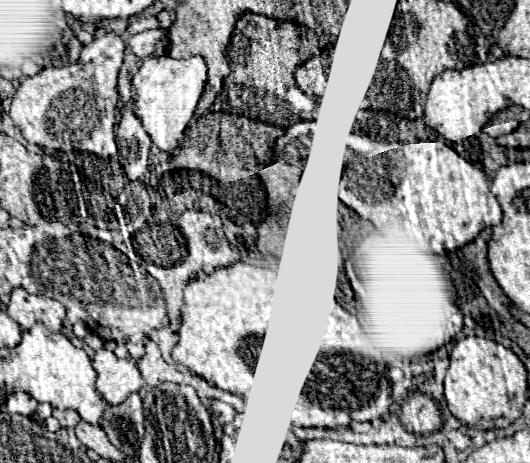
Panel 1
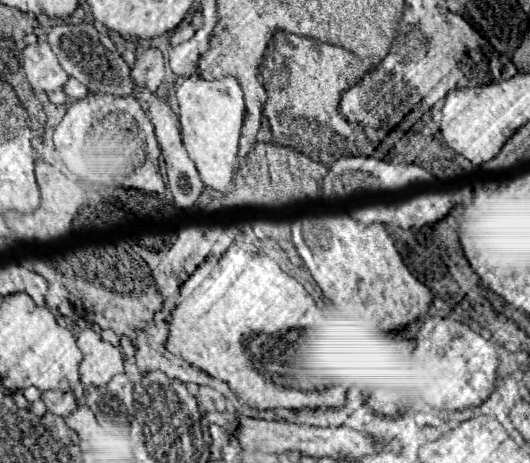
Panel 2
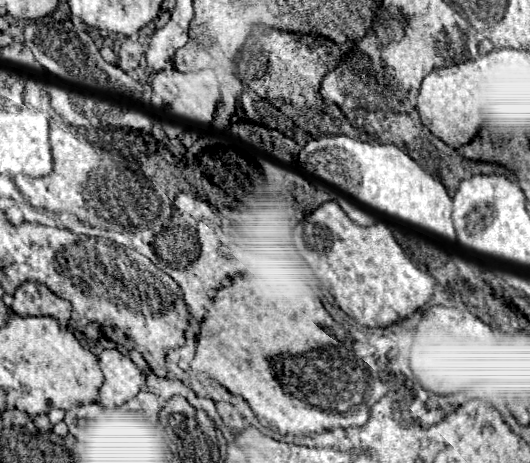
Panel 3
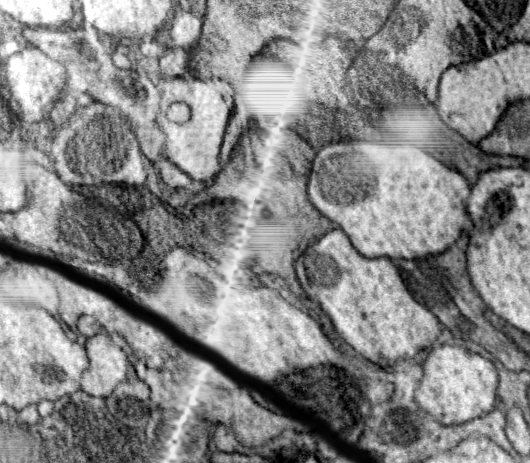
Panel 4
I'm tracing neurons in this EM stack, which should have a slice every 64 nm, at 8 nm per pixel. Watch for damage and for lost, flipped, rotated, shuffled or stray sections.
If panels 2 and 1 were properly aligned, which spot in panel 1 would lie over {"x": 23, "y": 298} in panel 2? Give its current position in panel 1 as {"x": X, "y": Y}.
{"x": 40, "y": 321}

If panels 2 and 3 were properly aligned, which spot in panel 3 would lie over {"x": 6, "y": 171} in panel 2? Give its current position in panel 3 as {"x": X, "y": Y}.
{"x": 17, "y": 138}

